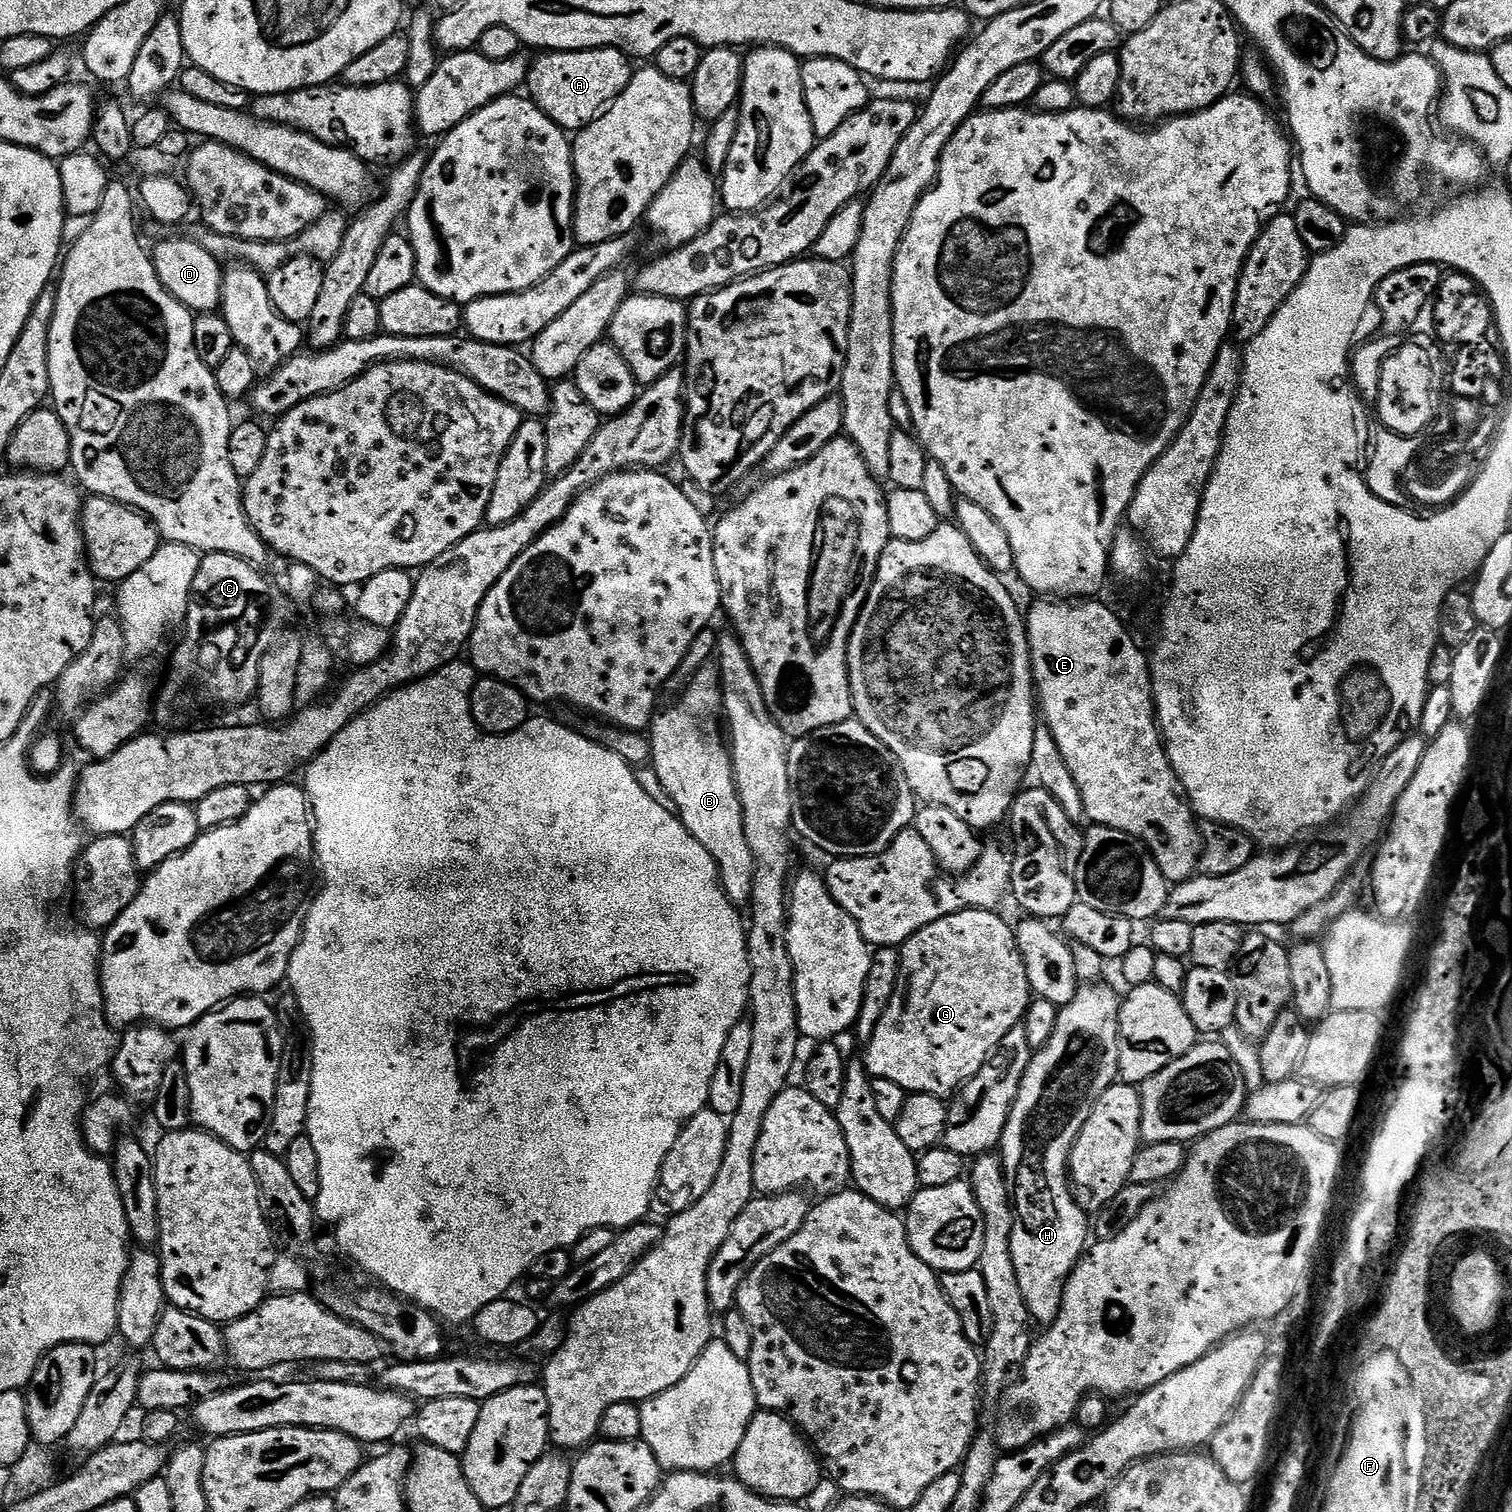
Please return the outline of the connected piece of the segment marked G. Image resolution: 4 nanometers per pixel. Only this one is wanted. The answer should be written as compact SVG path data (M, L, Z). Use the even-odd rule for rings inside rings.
M967 908L961 912L950 914L938 922L930 922L930 926L918 930L905 944L899 945L898 951L900 973L892 995L890 1018L878 1021L872 1035L867 1037L868 1049L865 1050L864 1057L862 1057L864 1069L868 1071L869 1077L890 1078L890 1082L898 1082L898 1086L902 1086L904 1091L909 1094L925 1092L941 1098L951 1097L960 1085L966 1083L974 1074L978 1074L978 1070L982 1070L982 1066L988 1062L988 1057L1000 1047L1002 1038L1006 1038L1006 1034L1010 1034L1010 1030L1023 1021L1024 1013L1028 1011L1028 1005L1033 999L1034 993L1028 981L1024 959L1016 945L1013 925L1004 920L999 911L986 908Z

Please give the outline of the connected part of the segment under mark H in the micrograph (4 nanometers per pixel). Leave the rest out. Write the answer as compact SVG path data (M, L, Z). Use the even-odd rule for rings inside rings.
M1080 986L1077 987L1072 1001L1063 1005L1057 1011L1056 1025L1050 1034L1048 1041L1035 1049L1032 1059L1024 1070L1024 1076L1020 1079L1020 1088L1017 1090L1016 1097L1012 1102L1012 1109L1008 1114L1008 1121L1004 1127L1004 1133L998 1145L998 1155L1004 1165L1004 1177L1008 1183L1008 1191L1010 1193L1010 1203L1012 1205L1012 1233L1009 1236L1010 1254L1014 1262L1014 1270L1018 1276L1018 1290L1022 1290L1022 1298L1028 1307L1029 1317L1033 1321L1036 1320L1040 1326L1047 1326L1055 1320L1057 1313L1060 1311L1060 1297L1064 1287L1064 1281L1068 1279L1072 1269L1075 1268L1080 1257L1086 1251L1086 1245L1090 1240L1090 1220L1084 1211L1076 1205L1076 1200L1072 1197L1070 1189L1070 1177L1068 1174L1068 1155L1072 1153L1072 1143L1078 1138L1078 1134L1082 1130L1082 1126L1086 1122L1086 1118L1090 1118L1090 1109L1094 1106L1094 1102L1111 1084L1117 1083L1120 1067L1118 1066L1118 1054L1120 1047L1116 1039L1118 1034L1118 1018L1120 1017L1121 997L1116 997L1116 992L1112 988L1096 988L1100 986Z

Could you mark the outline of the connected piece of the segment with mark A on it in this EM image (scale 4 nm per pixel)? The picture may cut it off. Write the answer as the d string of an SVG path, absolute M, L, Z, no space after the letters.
M587 48L584 52L545 51L531 61L527 95L559 128L575 134L593 124L626 90L634 71L629 57L616 48Z

